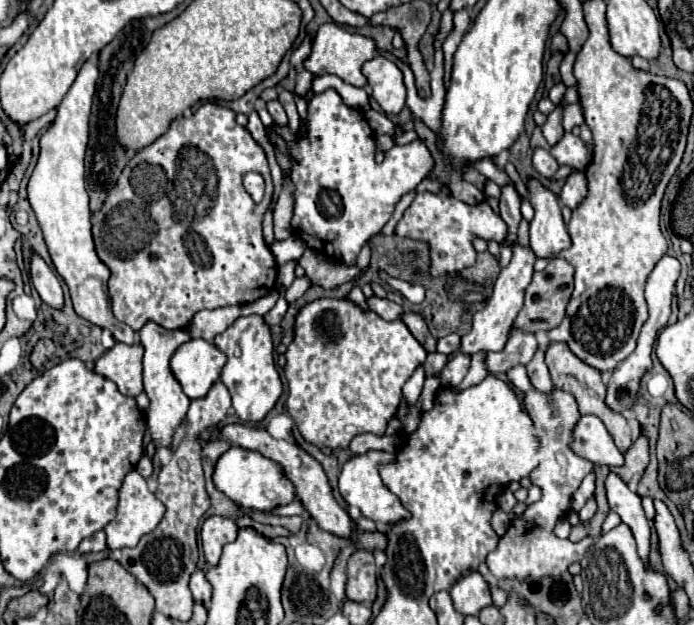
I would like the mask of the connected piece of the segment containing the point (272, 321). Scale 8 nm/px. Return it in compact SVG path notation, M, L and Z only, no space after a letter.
M281 289L278 291L279 293L279 301L277 301L277 305L269 311L269 313L265 313L265 323L269 323L271 327L273 325L277 325L281 319L283 319L283 315L285 315L285 311L287 311L287 301L285 301L285 291L286 289Z

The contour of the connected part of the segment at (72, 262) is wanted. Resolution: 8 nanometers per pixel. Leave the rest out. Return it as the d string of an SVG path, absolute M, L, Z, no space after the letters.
M91 57L81 65L75 83L71 85L65 99L59 103L55 121L41 135L41 151L39 151L37 165L31 173L27 191L29 191L29 203L43 231L51 261L57 273L63 277L63 281L69 287L75 313L93 325L109 329L115 341L133 345L137 343L135 339L137 333L129 325L115 319L111 311L111 301L107 295L109 267L97 257L97 251L95 251L95 243L91 235L89 197L85 191L83 157L89 141L89 111L91 111L93 93L97 91L98 77L97 61L95 57Z

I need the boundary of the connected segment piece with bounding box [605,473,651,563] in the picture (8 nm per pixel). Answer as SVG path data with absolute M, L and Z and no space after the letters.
M617 473L607 475L605 491L607 491L611 511L615 511L621 517L621 521L631 527L631 531L635 535L635 541L637 541L637 553L647 563L651 523L647 521L647 517L643 513L641 497L635 491L631 491L629 485Z

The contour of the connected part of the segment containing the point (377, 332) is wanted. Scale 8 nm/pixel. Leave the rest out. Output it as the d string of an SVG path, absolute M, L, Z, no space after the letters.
M319 297L311 303L307 303L303 309L299 309L297 317L295 317L295 337L291 341L291 345L287 347L287 365L285 365L285 377L287 377L287 383L289 383L289 397L287 397L287 413L297 421L297 429L301 433L301 437L311 443L311 445L317 445L317 447L329 447L329 449L345 449L349 447L351 439L357 435L357 433L375 433L375 435L383 435L385 433L385 427L387 427L387 421L395 415L397 411L397 405L401 401L401 387L405 385L405 381L413 375L415 367L419 363L425 361L425 355L427 351L423 349L423 345L411 335L411 331L405 327L403 321L395 319L395 321L385 321L381 319L377 313L373 311L365 311L361 309L357 303L353 303L351 299L333 299L333 297Z

